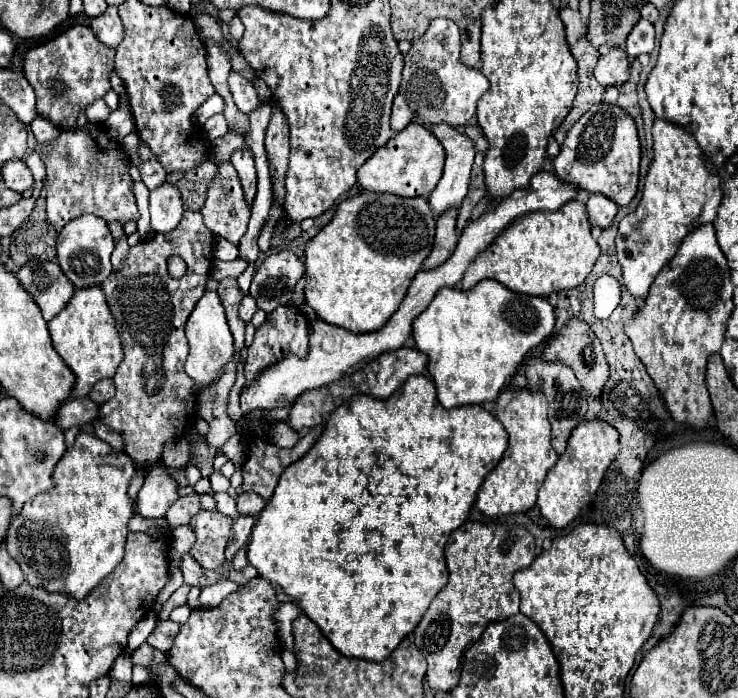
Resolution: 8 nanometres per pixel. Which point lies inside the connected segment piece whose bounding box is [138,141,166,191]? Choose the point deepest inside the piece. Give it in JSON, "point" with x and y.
{"point":[151,169]}

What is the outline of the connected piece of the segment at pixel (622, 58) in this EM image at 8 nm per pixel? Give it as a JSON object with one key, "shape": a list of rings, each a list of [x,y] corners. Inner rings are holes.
{"shape":[[[606,49],[602,57],[598,59],[594,77],[602,87],[612,87],[612,85],[622,85],[628,81],[630,73],[630,63],[628,55],[624,49]]]}

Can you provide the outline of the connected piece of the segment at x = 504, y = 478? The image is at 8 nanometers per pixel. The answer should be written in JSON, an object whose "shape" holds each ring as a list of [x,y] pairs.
{"shape":[[[506,387],[494,405],[494,417],[508,431],[508,449],[504,451],[500,463],[490,475],[486,475],[476,507],[488,517],[500,517],[510,513],[524,513],[536,503],[538,489],[546,479],[548,469],[556,463],[558,455],[550,445],[550,421],[548,403],[540,391],[530,391],[526,387]]]}

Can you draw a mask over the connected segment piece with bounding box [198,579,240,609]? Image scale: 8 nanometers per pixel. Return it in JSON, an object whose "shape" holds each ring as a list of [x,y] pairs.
{"shape":[[[220,579],[218,583],[210,585],[210,587],[204,587],[200,597],[198,597],[198,607],[204,607],[204,609],[212,609],[212,607],[218,607],[222,603],[224,597],[236,593],[240,589],[240,585],[228,581],[228,579]]]}

